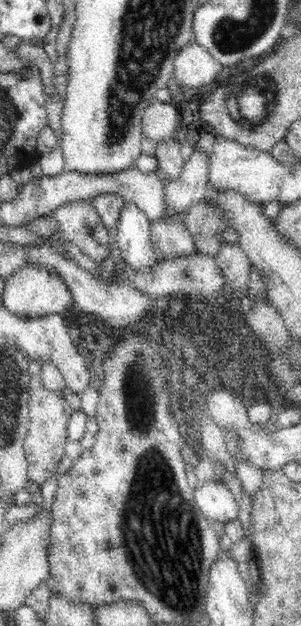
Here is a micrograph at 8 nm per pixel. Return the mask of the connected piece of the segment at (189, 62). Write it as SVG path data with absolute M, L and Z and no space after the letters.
M193 40L185 44L175 57L172 76L174 85L201 88L211 84L223 72L223 63L215 59L209 49Z

